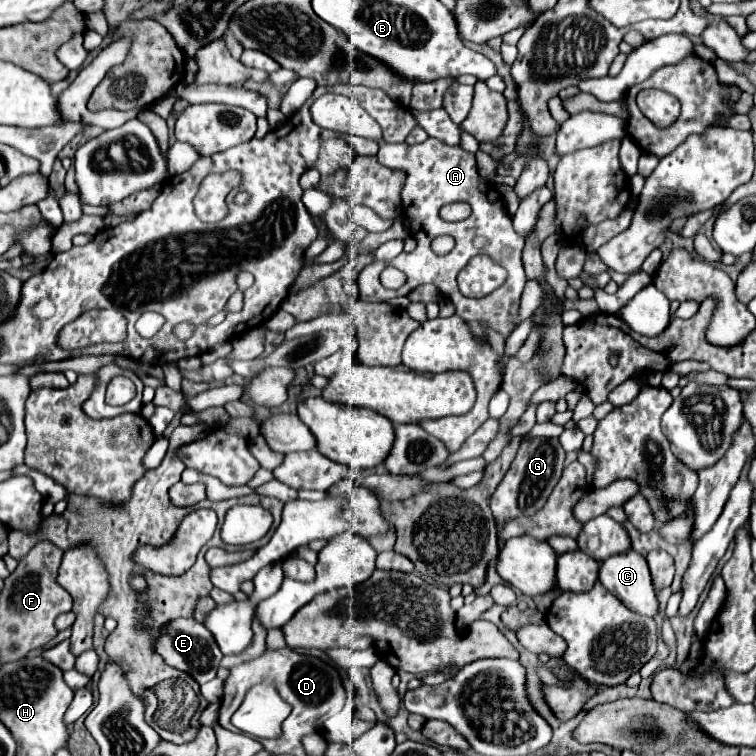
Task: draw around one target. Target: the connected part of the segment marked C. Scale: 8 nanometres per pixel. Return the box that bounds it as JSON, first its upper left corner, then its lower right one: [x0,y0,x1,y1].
[599,548,657,618]

